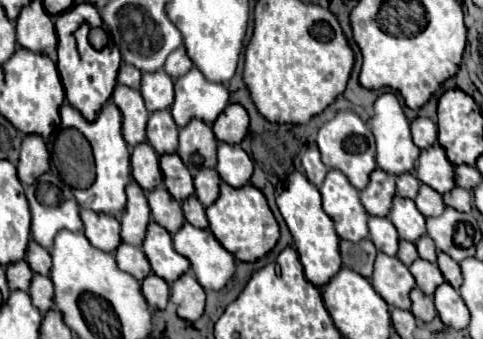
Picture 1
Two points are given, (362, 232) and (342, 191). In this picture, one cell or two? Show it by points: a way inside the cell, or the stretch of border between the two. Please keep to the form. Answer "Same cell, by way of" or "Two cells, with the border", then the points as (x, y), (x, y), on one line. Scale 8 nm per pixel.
Same cell, by way of (357, 206)

